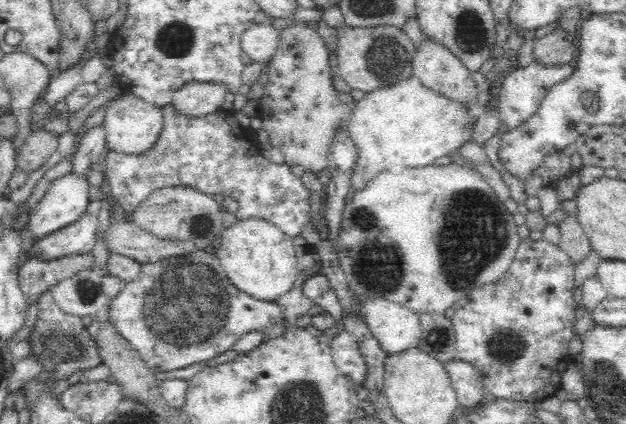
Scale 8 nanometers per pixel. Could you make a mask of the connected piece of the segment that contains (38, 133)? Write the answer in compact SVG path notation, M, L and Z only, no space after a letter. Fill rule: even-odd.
M41 127L34 128L31 134L24 137L24 142L17 153L18 171L28 177L46 163L55 153L58 144L58 135L46 131Z

